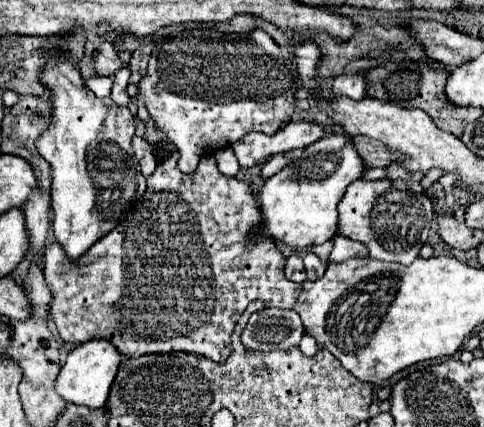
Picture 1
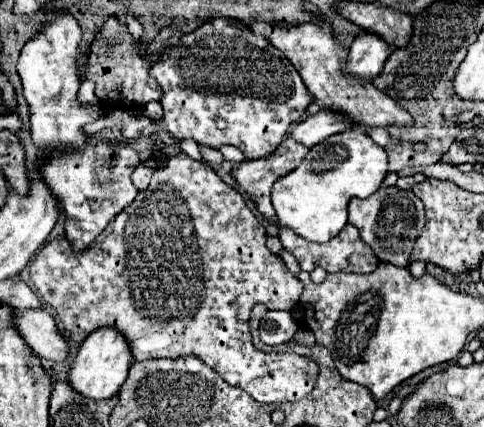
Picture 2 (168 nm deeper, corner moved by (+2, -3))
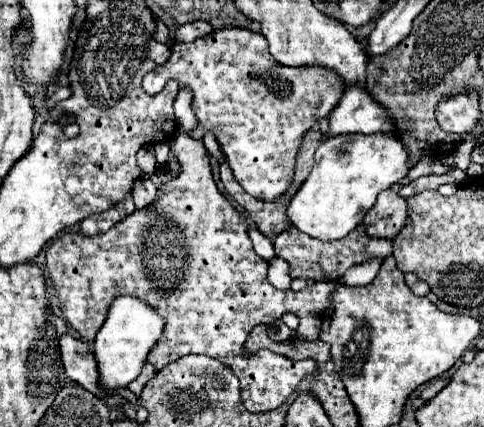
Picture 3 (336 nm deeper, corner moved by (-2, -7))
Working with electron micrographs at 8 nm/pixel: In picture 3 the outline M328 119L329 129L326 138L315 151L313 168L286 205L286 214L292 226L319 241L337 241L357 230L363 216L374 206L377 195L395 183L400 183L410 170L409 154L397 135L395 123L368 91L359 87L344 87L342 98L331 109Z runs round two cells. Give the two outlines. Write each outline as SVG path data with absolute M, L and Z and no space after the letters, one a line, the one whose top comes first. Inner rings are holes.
M344 87L342 98L331 109L328 119L326 138L342 134L396 132L387 110L368 91L359 87Z
M397 132L342 134L323 139L315 151L314 165L309 176L302 181L301 187L286 205L286 214L292 226L319 241L337 241L345 238L361 226L363 216L374 206L377 195L390 189L395 183L400 183L407 176L410 170L408 156Z

